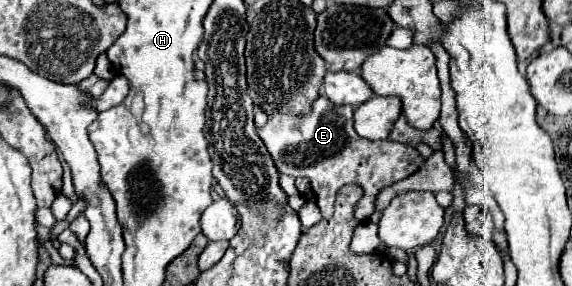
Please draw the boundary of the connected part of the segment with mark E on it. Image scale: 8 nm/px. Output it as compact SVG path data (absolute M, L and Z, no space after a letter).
M320 96L308 116L276 114L262 130L258 130L258 134L272 154L278 172L294 178L306 176L310 180L322 218L332 216L338 188L346 184L358 184L364 190L364 196L356 204L354 216L356 220L364 222L374 212L376 194L384 186L412 176L424 166L424 158L416 148L402 146L398 142L360 138L352 128L352 114L352 106L336 106L326 96Z

